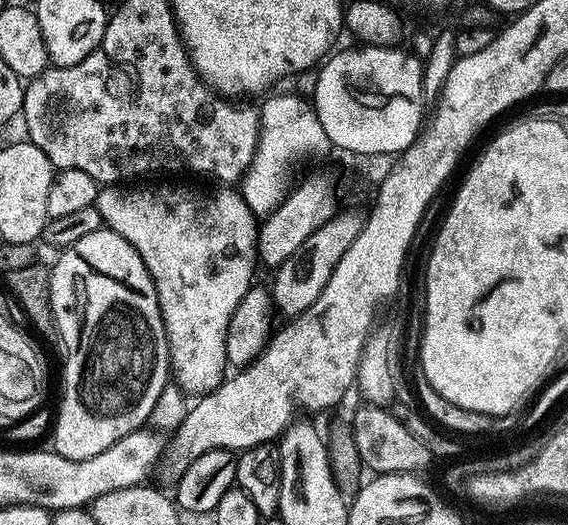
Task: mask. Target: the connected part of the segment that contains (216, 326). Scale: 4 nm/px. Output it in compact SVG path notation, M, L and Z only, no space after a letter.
M142 184L103 185L98 192L98 211L109 229L136 248L140 260L144 260L144 268L148 268L152 276L166 325L166 339L170 341L170 364L176 382L187 395L211 394L223 382L228 370L226 329L240 300L252 289L250 276L251 261L256 258L256 216L234 188L218 188L215 194L206 195L185 190L182 186L138 185Z

